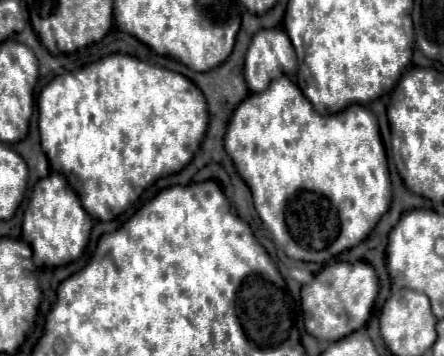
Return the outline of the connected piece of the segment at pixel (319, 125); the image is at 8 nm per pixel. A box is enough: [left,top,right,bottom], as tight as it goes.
[224,76,390,262]

